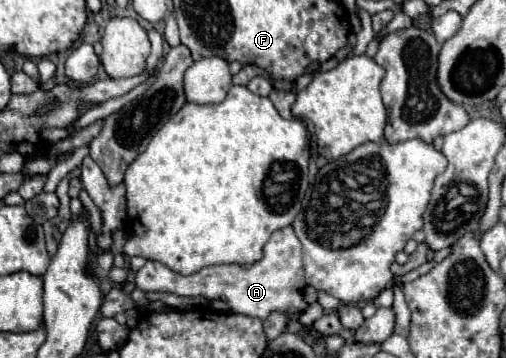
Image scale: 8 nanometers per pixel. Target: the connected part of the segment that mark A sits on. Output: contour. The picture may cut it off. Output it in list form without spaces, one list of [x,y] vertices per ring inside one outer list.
[[[283,227],[275,231],[263,247],[263,257],[249,269],[241,265],[215,265],[205,267],[193,275],[179,275],[165,267],[159,261],[147,261],[135,277],[137,289],[149,291],[167,291],[183,297],[205,297],[207,301],[223,301],[229,311],[243,313],[265,321],[273,311],[285,313],[287,317],[299,315],[307,309],[303,299],[303,261],[301,261],[301,241],[297,239],[293,227]]]

